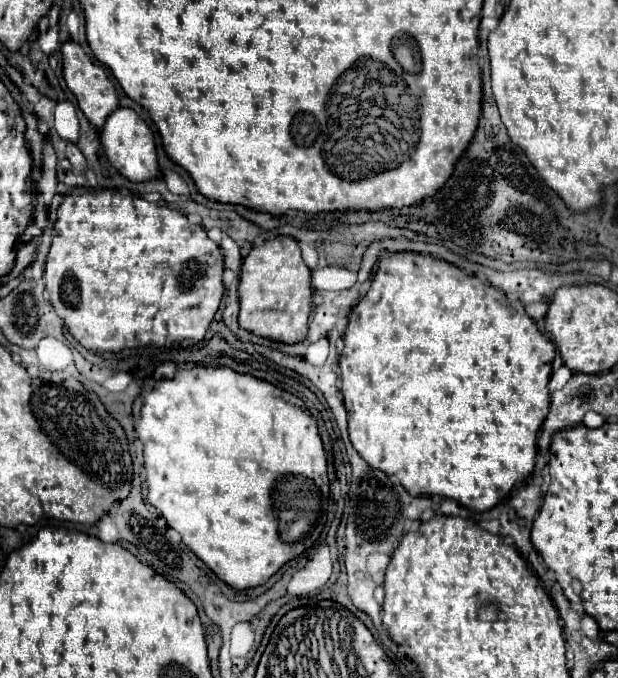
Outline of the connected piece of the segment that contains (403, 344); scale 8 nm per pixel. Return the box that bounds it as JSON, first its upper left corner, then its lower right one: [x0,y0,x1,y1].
[340,251,554,511]

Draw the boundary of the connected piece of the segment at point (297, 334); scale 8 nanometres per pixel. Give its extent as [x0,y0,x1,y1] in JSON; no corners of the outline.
[240,235,312,343]

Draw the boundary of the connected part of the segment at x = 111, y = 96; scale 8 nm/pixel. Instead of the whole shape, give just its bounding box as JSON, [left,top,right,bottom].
[60,39,118,127]

